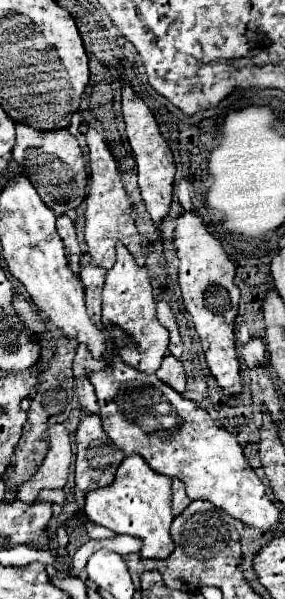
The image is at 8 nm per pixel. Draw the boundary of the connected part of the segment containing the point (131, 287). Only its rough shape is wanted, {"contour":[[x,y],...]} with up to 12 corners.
{"contour":[[122,243],[102,291],[102,321],[132,342],[128,365],[156,373],[168,329],[146,267]]}

